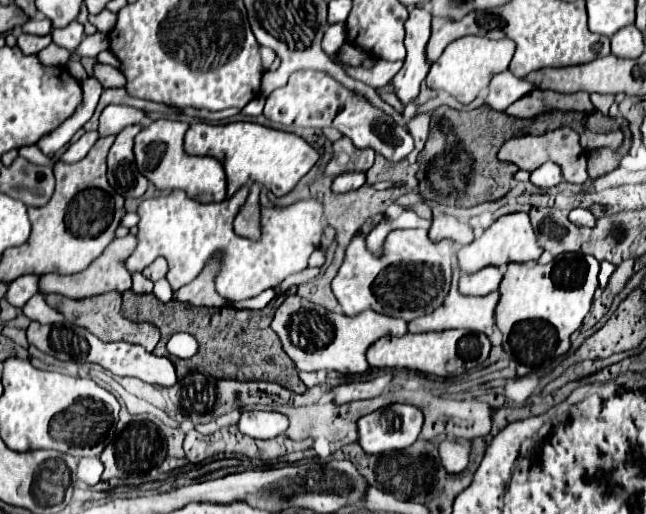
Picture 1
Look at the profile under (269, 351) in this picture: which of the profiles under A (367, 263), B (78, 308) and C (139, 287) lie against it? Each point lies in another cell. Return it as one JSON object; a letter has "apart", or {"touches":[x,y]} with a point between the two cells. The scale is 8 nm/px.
{"A":"apart","B":{"touches":[140,321]},"C":{"touches":[140,295]}}

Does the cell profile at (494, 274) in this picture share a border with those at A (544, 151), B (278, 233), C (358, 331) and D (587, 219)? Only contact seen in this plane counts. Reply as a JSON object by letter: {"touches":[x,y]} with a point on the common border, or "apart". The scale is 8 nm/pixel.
{"A":"apart","B":"apart","C":"apart","D":"apart"}

